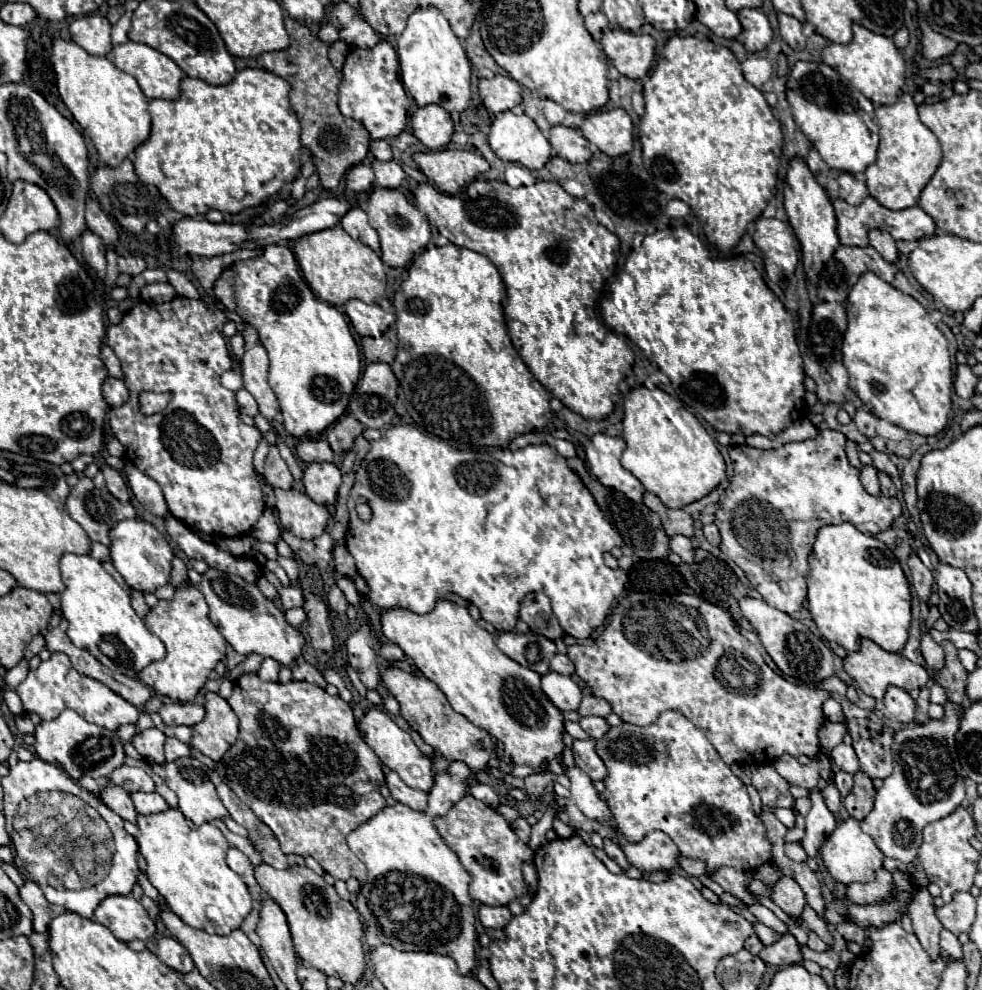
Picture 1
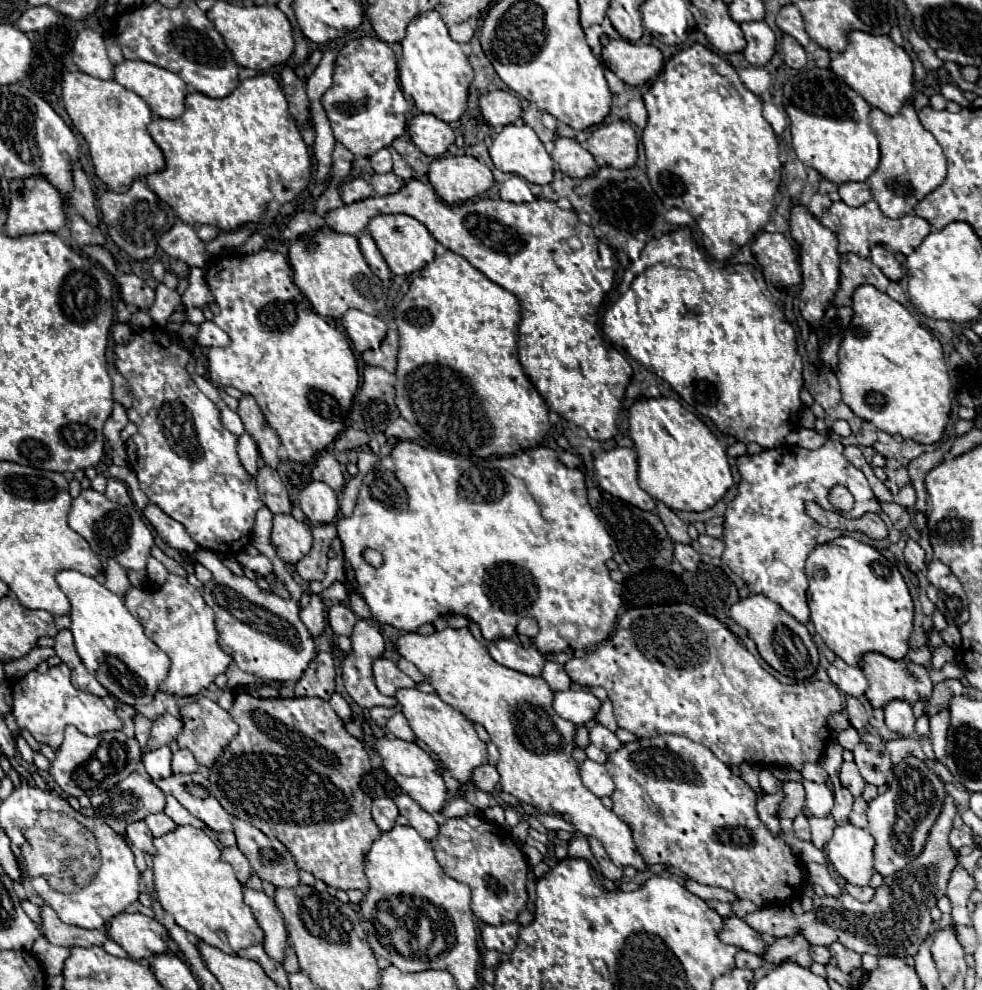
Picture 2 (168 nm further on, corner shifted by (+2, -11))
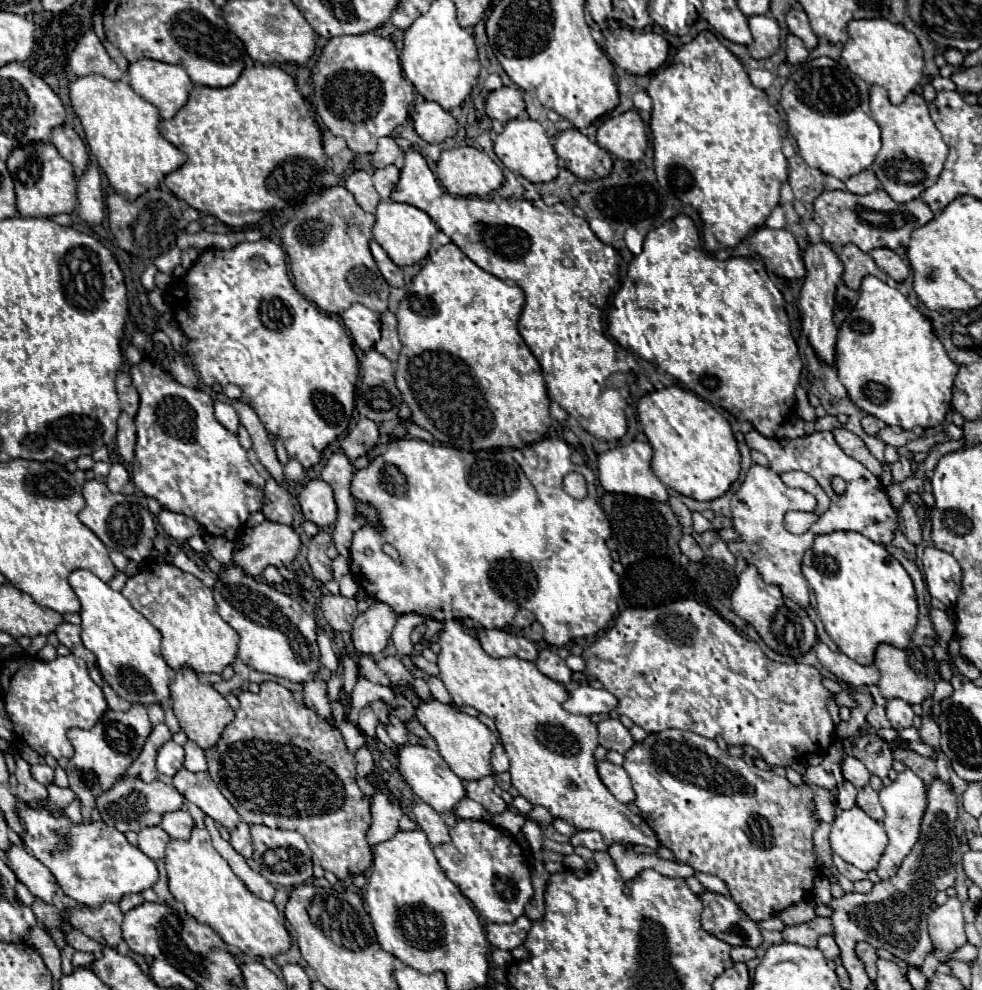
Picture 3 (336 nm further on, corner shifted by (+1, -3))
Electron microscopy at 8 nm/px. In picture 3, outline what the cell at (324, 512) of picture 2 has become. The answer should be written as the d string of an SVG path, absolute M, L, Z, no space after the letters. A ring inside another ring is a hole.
M316 478L304 484L302 492L298 494L298 504L304 512L304 518L312 520L320 528L326 528L336 522L336 502L334 502L334 492L332 488Z

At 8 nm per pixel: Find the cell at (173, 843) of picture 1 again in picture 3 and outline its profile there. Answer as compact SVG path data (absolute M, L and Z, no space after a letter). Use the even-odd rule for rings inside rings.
M148 826L138 832L138 848L152 860L164 858L168 888L176 902L182 902L186 914L208 924L226 944L248 956L276 956L290 948L290 936L274 902L256 898L232 872L228 862L212 846L206 828L194 828L188 840L170 840L160 826ZM168 844L168 846L166 846Z

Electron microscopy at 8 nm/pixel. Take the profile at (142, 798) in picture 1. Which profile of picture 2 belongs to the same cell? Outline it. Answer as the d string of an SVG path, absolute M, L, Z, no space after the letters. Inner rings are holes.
M163 812L147 816L147 820L145 820L145 822L147 822L149 830L153 832L153 836L163 836L163 834L171 832L173 828L177 828L177 824L175 824L167 814L163 814Z

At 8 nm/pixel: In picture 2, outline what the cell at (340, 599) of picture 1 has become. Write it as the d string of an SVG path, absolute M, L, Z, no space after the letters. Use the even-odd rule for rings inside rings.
M333 604L333 606L329 608L327 618L329 618L329 626L333 628L333 632L335 632L337 636L341 636L341 634L343 634L343 636L351 636L353 624L357 622L355 612L353 612L349 606L345 606L345 604Z

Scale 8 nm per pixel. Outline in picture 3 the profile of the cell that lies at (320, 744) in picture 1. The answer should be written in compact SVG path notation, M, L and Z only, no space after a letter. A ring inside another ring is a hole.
M276 682L260 684L260 692L240 692L240 708L230 726L226 726L216 746L206 750L208 772L224 798L234 806L246 824L264 824L268 828L296 830L304 836L312 852L312 862L334 872L340 880L348 874L366 874L374 854L366 840L372 826L370 800L356 784L356 756L348 752L340 730L318 716L312 708L298 704L292 692Z

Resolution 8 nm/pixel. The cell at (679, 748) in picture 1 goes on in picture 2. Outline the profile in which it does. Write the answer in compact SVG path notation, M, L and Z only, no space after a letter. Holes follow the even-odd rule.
M677 734L643 738L609 754L605 768L615 782L615 792L611 796L615 804L613 812L633 828L635 844L647 864L675 866L691 880L725 888L739 900L751 900L757 906L787 906L801 896L805 882L803 866L799 866L791 846L783 840L783 832L777 836L771 834L757 814L755 804L765 794L751 790L741 776L733 774L703 744Z

